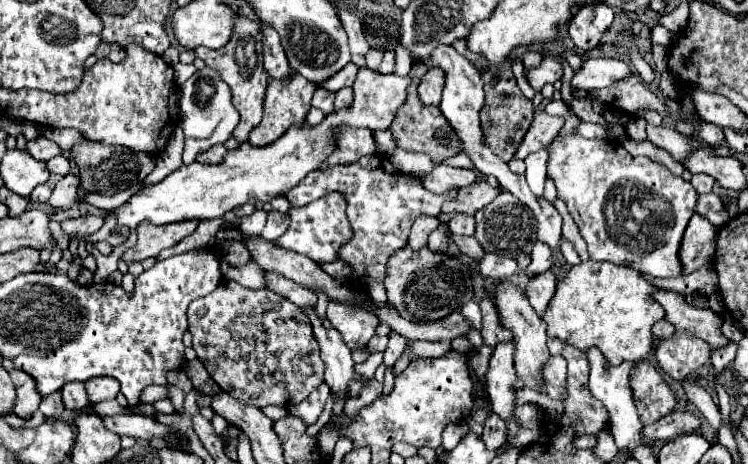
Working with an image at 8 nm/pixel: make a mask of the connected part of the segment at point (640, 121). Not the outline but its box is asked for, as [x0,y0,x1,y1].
[625,117,647,141]

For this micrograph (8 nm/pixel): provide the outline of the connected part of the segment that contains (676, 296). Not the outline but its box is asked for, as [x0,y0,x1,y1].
[653,291,727,349]

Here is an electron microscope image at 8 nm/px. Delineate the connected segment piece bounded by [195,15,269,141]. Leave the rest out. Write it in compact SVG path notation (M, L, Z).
M235 15L233 19L233 35L223 49L195 49L195 55L205 61L209 69L215 69L219 77L231 87L233 91L233 105L241 115L233 137L239 141L247 141L249 131L257 125L263 117L263 93L269 83L269 75L263 69L263 35L261 25L257 21L249 21L243 15Z

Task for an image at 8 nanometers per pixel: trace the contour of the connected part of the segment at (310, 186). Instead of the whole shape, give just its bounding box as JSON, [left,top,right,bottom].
[287,155,443,293]

